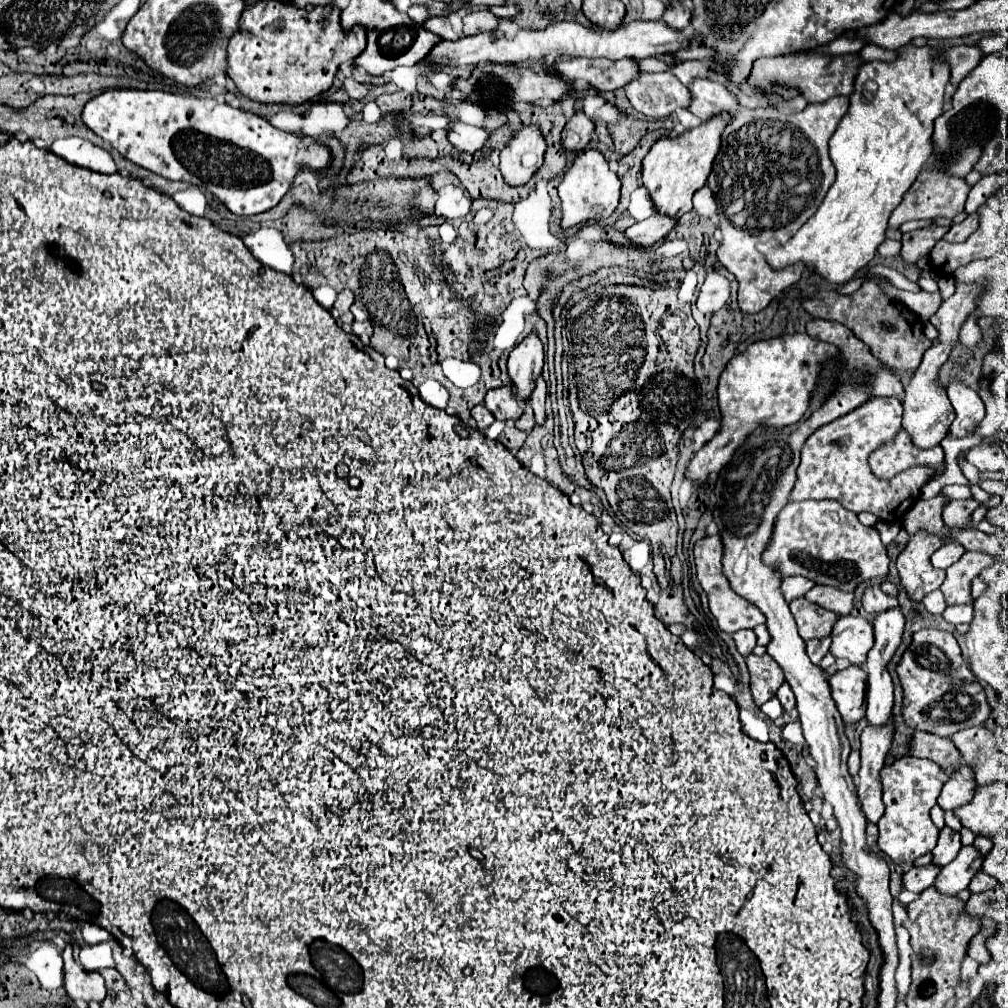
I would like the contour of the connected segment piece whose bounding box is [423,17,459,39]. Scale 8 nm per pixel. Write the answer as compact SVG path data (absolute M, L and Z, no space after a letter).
M433 17L433 19L431 19L429 23L425 23L423 27L425 27L427 31L439 35L441 39L459 39L459 35L453 31L449 19L435 19L435 17Z

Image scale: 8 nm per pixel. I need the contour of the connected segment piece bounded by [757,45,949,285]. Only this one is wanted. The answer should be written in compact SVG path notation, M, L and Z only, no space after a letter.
M907 45L907 51L901 53L893 63L873 61L861 65L853 83L853 93L849 95L849 111L843 115L837 131L829 141L829 153L837 169L837 179L827 191L823 205L791 237L789 243L767 241L757 245L773 269L785 269L789 265L803 263L825 281L843 285L875 257L877 247L887 239L885 231L893 209L901 203L903 193L913 185L923 163L933 153L933 121L943 113L943 93L945 85L949 83L949 67L941 61L933 61L935 53L937 51L929 47Z

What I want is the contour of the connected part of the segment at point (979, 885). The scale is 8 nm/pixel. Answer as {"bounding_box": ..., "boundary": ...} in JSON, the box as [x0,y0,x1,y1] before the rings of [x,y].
{"bounding_box":[969,871,999,893],"boundary":[[[979,871],[979,873],[971,879],[969,889],[971,889],[971,893],[979,893],[979,891],[993,889],[997,883],[999,883],[999,881],[997,881],[995,877],[989,877],[989,875],[985,875],[985,871]]]}

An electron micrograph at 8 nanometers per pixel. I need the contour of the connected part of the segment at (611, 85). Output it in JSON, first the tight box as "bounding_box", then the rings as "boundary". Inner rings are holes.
{"bounding_box":[553,57,639,91],"boundary":[[[577,57],[571,61],[557,61],[553,65],[565,79],[589,83],[599,91],[613,91],[619,87],[629,85],[633,77],[639,77],[639,65],[635,59],[625,57],[625,61],[601,61],[601,59],[587,59]]]}

